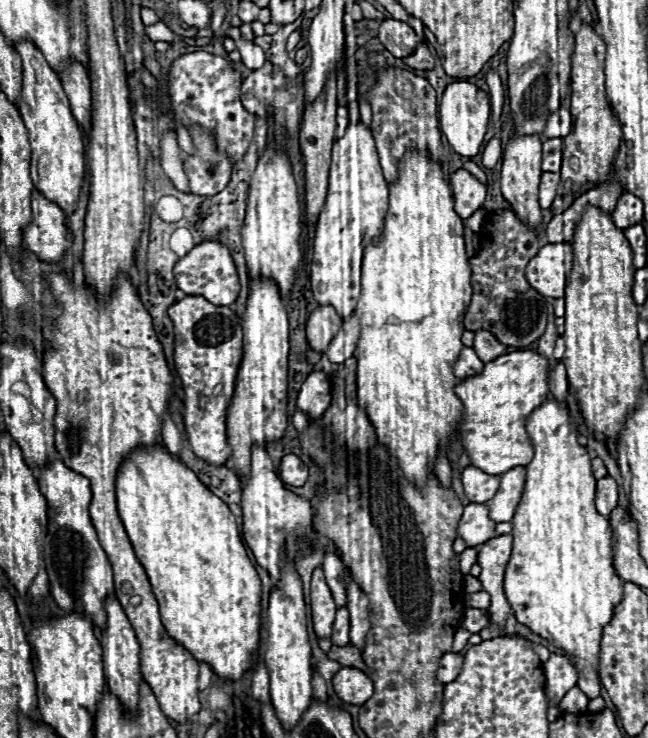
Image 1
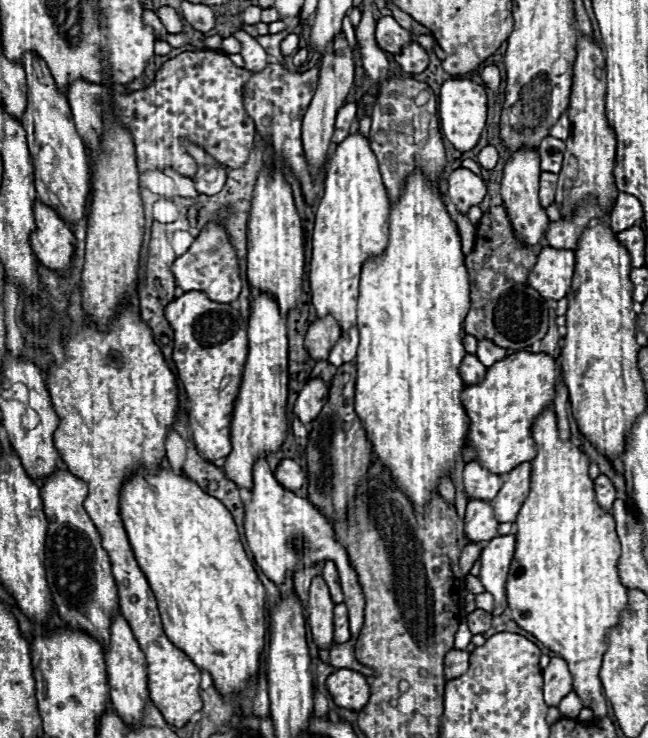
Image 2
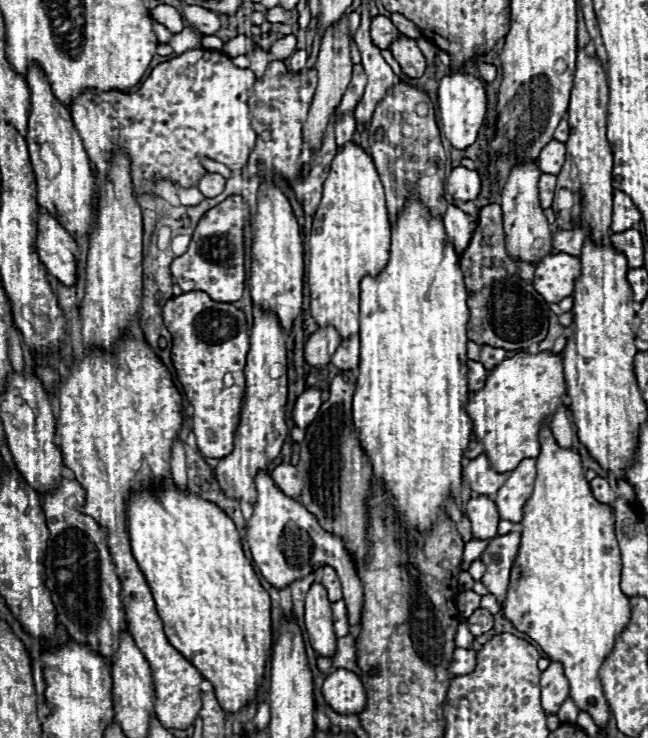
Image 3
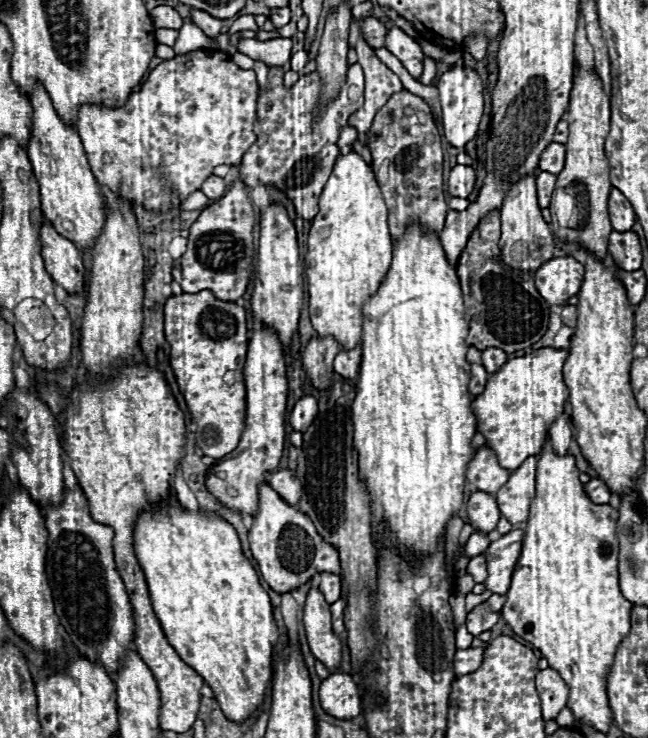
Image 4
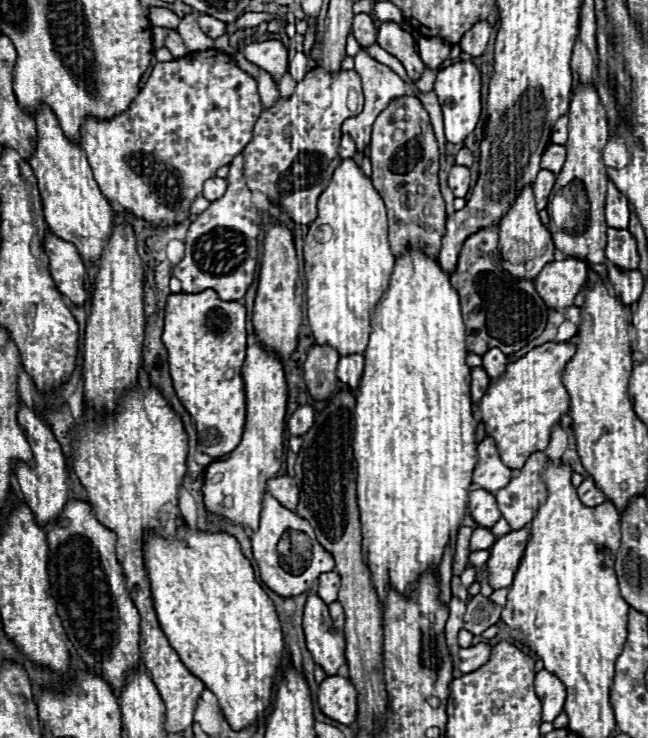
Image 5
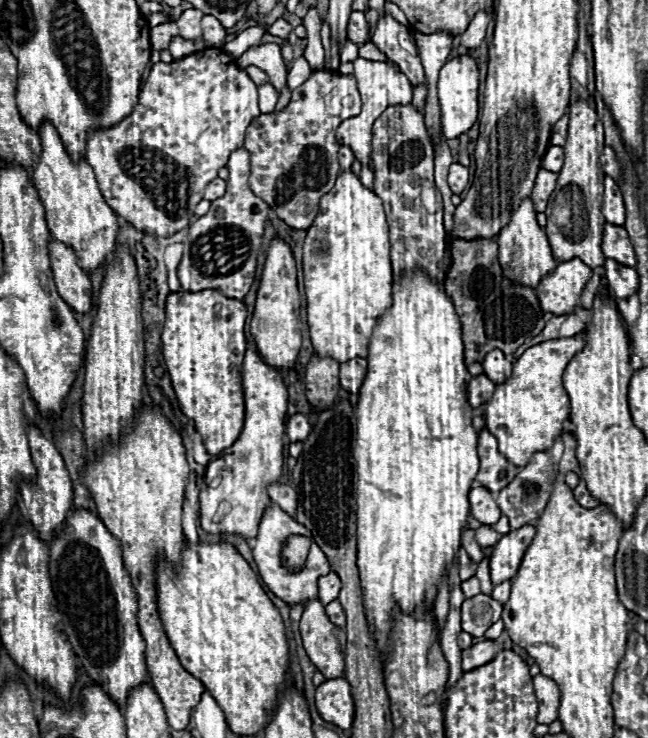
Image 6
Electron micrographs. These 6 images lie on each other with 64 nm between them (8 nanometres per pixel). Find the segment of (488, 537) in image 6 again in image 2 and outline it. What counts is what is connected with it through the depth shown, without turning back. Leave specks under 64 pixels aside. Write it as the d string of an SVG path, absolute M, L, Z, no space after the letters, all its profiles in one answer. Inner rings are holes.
M468 544L464 550L462 550L462 556L460 556L460 568L462 568L462 574L468 574L472 564L478 560L480 556L480 550L482 546L480 544Z

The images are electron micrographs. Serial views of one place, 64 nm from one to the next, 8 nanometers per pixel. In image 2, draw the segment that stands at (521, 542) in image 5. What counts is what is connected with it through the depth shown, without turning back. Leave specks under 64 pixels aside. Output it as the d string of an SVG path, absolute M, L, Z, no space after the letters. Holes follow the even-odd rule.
M514 534L496 536L480 552L482 568L480 568L478 578L482 580L486 592L494 596L494 610L492 610L494 616L502 616L504 610L508 608L506 576L508 576L508 566L514 556L514 544L516 544Z

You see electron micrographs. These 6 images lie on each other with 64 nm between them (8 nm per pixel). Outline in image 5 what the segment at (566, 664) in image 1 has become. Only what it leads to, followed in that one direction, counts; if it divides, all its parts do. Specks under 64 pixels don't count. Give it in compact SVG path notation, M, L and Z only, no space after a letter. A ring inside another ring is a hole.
M540 670L534 680L536 694L542 702L542 722L554 722L554 718L562 712L566 702L566 688L558 680L556 674L548 670Z

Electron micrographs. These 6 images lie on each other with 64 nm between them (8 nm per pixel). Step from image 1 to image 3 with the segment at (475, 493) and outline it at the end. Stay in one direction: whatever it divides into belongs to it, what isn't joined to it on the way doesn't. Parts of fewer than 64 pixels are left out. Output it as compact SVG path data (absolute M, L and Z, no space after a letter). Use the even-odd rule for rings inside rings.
M480 454L478 458L470 460L468 466L464 466L464 482L472 492L480 496L494 496L506 482L506 474L494 472L488 458Z

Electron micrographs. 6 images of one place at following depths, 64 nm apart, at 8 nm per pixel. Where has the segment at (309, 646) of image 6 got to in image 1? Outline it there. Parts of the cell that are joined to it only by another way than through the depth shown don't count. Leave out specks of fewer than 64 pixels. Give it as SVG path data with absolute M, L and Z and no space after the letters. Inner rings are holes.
M322 568L312 572L312 592L310 592L310 606L312 606L312 622L318 638L328 638L332 634L332 622L336 614L336 604L332 600L330 588L324 580Z

